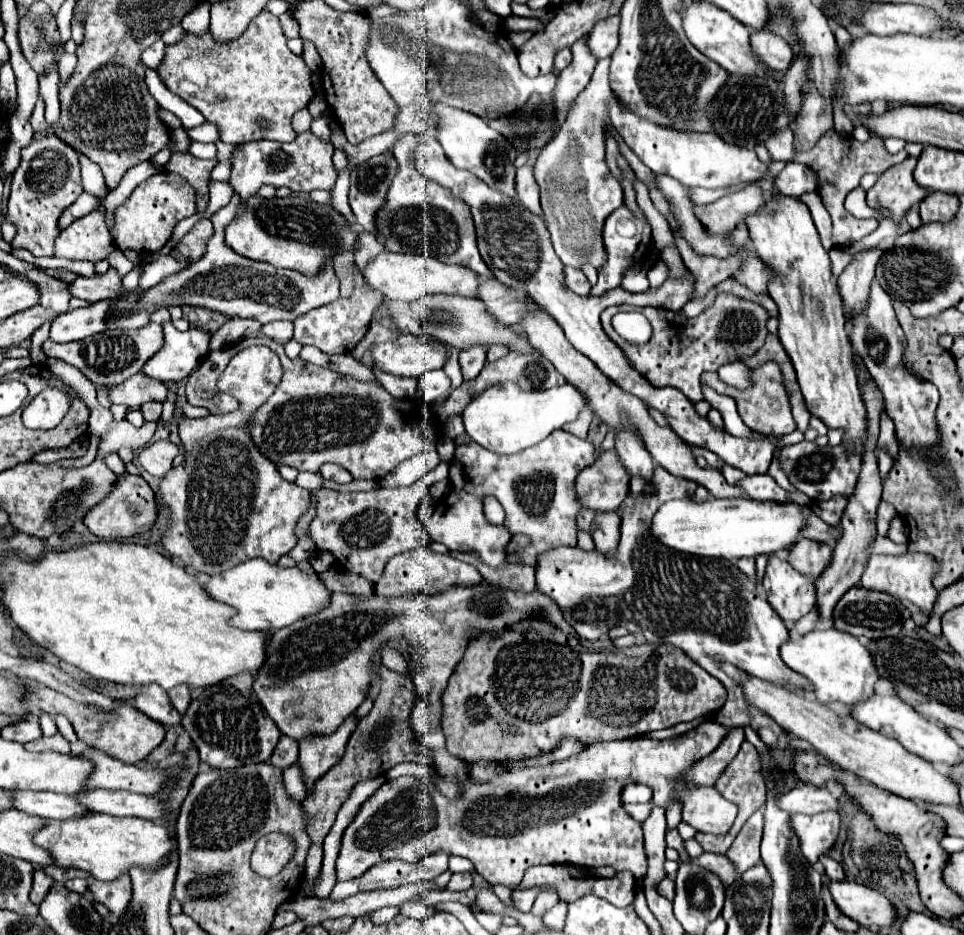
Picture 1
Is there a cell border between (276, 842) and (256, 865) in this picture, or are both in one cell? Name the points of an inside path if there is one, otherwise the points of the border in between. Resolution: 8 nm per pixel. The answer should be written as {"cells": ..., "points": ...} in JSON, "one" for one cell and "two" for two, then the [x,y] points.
{"cells":"one","points":[[273,860]]}

